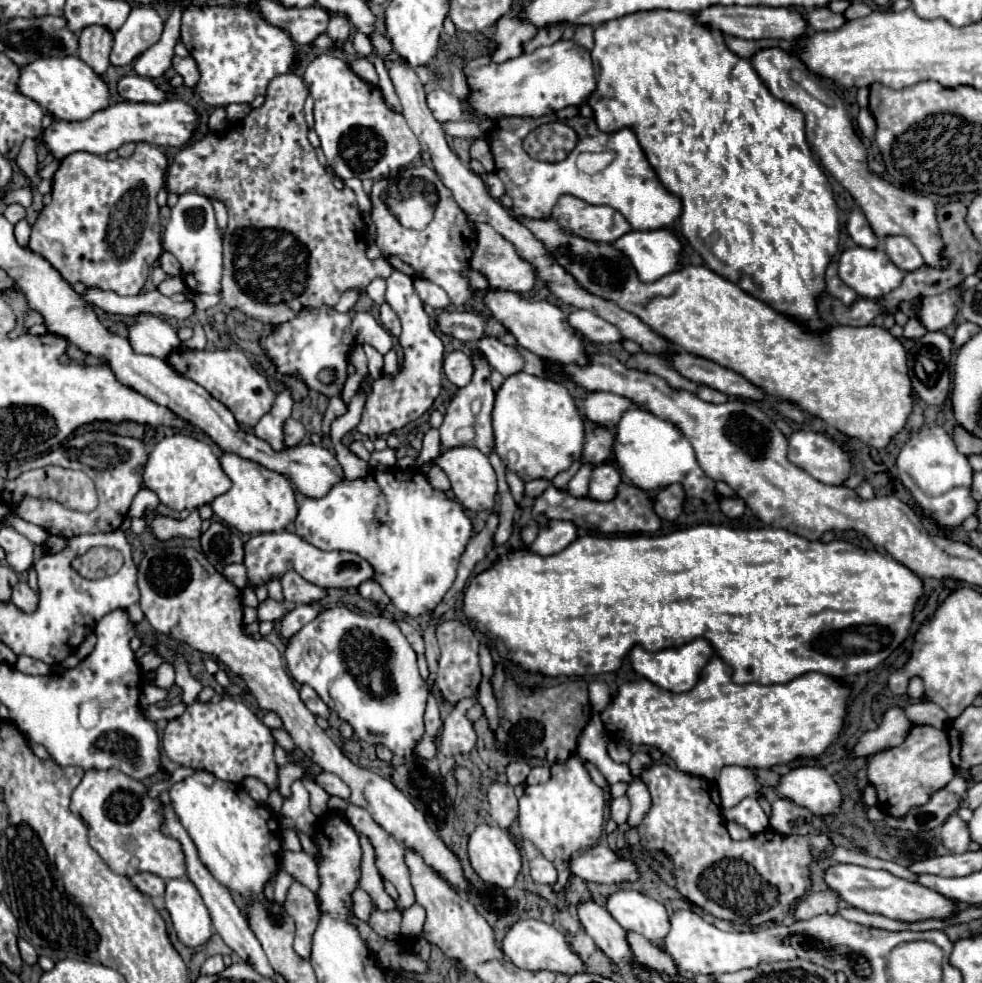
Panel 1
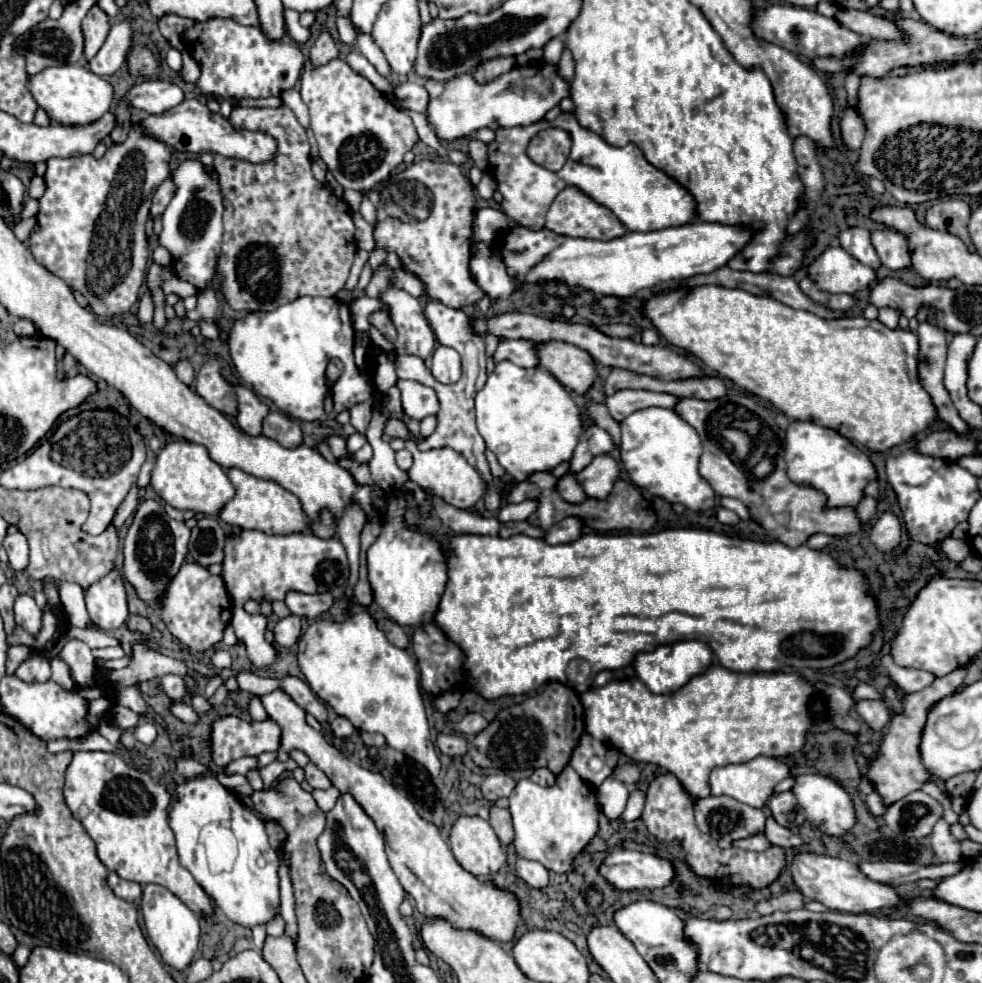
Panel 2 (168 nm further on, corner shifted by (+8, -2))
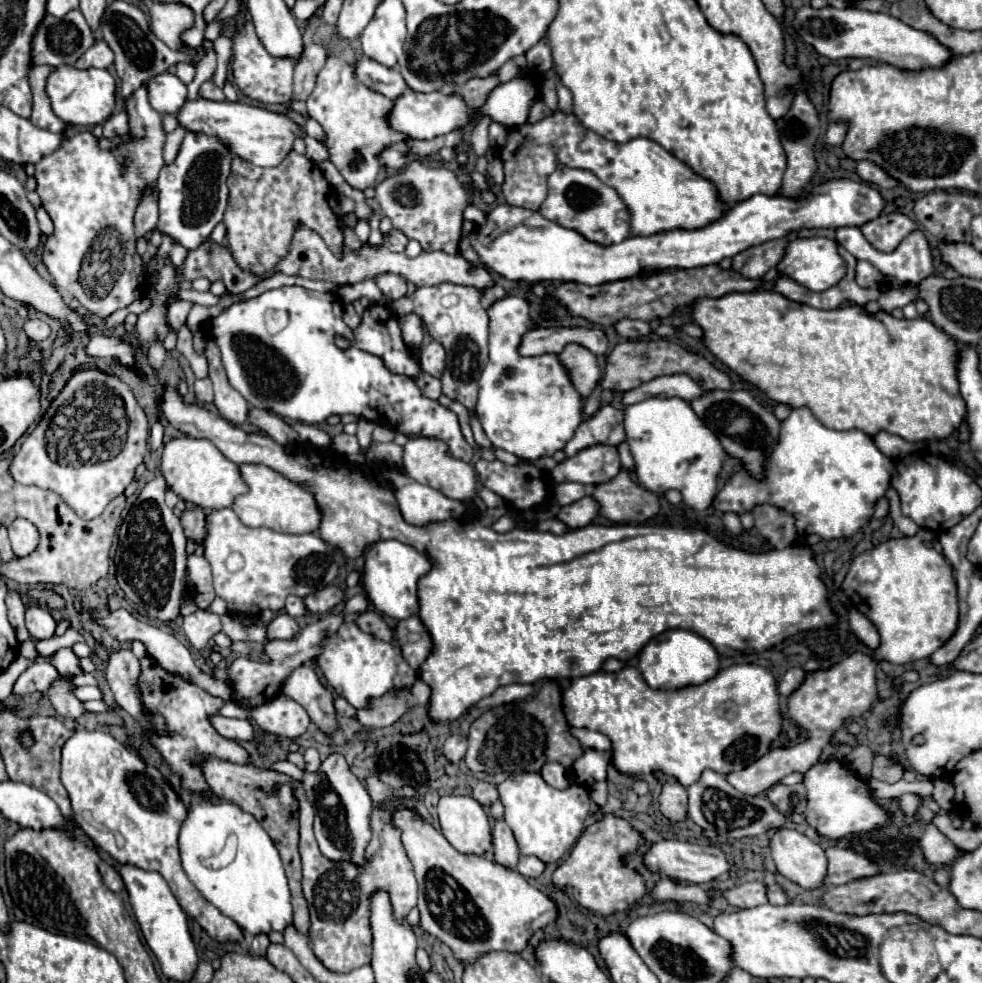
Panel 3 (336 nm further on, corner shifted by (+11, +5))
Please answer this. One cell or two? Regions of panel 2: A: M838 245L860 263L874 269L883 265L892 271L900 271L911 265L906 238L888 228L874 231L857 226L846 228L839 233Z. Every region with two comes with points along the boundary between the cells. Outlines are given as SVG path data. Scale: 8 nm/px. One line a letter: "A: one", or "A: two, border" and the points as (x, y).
A: two, border (871, 231), (871, 245), (881, 264)

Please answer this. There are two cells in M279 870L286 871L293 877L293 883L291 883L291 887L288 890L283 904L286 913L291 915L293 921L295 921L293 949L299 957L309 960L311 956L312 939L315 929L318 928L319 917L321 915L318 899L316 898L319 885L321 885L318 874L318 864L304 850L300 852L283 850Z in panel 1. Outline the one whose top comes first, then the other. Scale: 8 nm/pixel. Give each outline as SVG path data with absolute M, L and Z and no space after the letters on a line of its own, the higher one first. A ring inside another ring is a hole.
M283 850L279 870L288 872L293 880L302 883L312 892L319 891L321 885L318 874L318 864L304 850L300 852L292 852Z
M293 880L288 890L284 910L295 921L295 939L293 949L299 957L309 960L312 949L312 939L318 928L321 915L316 893Z

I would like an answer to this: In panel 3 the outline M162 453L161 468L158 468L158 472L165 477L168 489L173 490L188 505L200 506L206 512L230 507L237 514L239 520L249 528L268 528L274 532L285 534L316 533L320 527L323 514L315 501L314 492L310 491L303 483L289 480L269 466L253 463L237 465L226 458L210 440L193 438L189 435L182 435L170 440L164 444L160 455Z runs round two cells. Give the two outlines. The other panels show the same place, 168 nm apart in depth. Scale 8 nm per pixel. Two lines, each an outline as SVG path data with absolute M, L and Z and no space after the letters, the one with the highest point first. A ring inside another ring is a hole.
M182 435L164 444L160 455L162 453L158 472L165 477L168 489L173 490L188 505L200 506L206 512L229 508L233 501L249 490L240 465L226 458L210 440Z
M245 463L240 465L240 469L249 490L233 501L230 508L245 526L296 535L318 531L323 519L322 510L315 501L314 492L306 485L289 480L280 472L263 464Z

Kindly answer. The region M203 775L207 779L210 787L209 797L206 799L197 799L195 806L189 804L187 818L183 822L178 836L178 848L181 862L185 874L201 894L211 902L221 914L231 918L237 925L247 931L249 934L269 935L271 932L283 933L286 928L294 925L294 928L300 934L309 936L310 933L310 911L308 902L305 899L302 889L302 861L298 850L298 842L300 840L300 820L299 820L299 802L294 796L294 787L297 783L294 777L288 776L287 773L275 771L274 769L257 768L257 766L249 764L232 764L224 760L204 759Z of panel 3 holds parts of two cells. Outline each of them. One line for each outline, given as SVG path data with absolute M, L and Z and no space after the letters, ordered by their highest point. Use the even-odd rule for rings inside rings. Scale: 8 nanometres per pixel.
M204 759L203 775L207 779L210 791L219 799L233 803L248 815L255 817L264 832L273 840L283 863L289 889L292 895L294 928L300 934L309 936L310 911L302 889L302 861L298 850L300 840L299 802L294 796L297 783L294 777L274 769L257 768L249 764L232 764L224 760Z
M210 792L209 797L195 802L195 806L189 804L187 818L178 836L178 848L183 870L197 890L221 914L231 918L251 935L283 933L286 928L294 925L292 895L285 869L279 851L261 824L235 804L219 799L215 793Z

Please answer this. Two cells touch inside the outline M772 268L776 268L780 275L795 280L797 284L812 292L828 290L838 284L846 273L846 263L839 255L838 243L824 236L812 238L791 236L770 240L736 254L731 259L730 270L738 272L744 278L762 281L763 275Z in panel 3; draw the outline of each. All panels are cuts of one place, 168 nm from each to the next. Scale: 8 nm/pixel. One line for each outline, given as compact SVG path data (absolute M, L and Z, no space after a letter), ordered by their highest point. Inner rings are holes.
M791 236L776 270L780 275L795 280L797 284L801 284L807 290L823 292L838 284L839 280L845 276L846 263L839 255L836 241L824 238L824 236L813 236L812 238Z
M784 237L770 240L770 242L739 252L731 259L730 270L738 272L744 278L762 281L763 275L768 270L776 268L783 258L785 246L790 239L791 237Z

